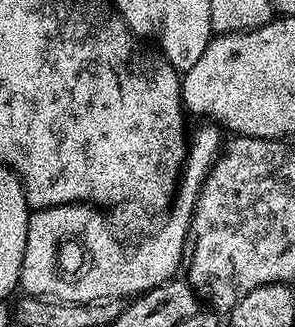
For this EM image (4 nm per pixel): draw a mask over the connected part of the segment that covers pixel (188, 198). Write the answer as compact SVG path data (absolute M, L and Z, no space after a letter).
M213 122L202 124L202 128L194 132L192 129L185 166L169 210L152 214L137 200L114 205L114 214L109 217L92 204L36 209L27 226L20 291L27 296L49 296L52 300L91 302L91 298L132 298L174 279L187 252L189 222L197 205L198 190L223 147L222 129Z

